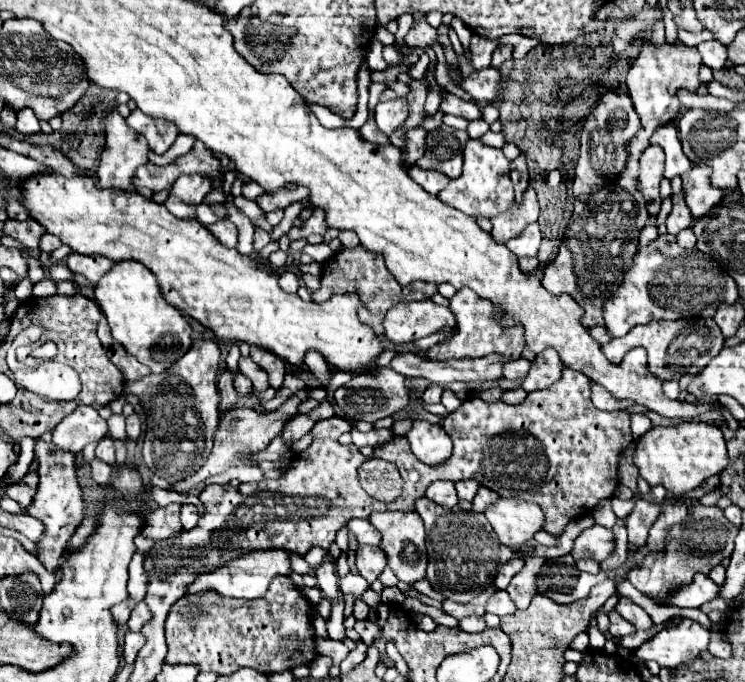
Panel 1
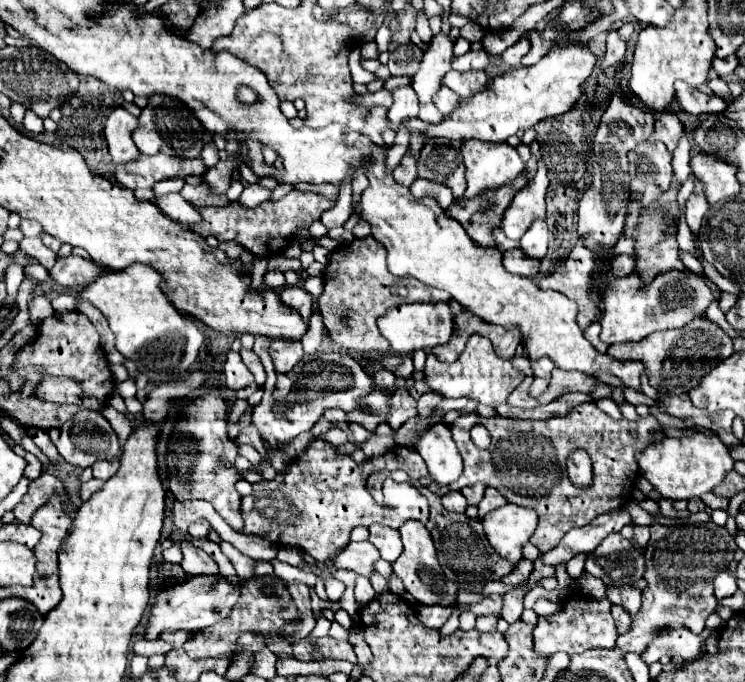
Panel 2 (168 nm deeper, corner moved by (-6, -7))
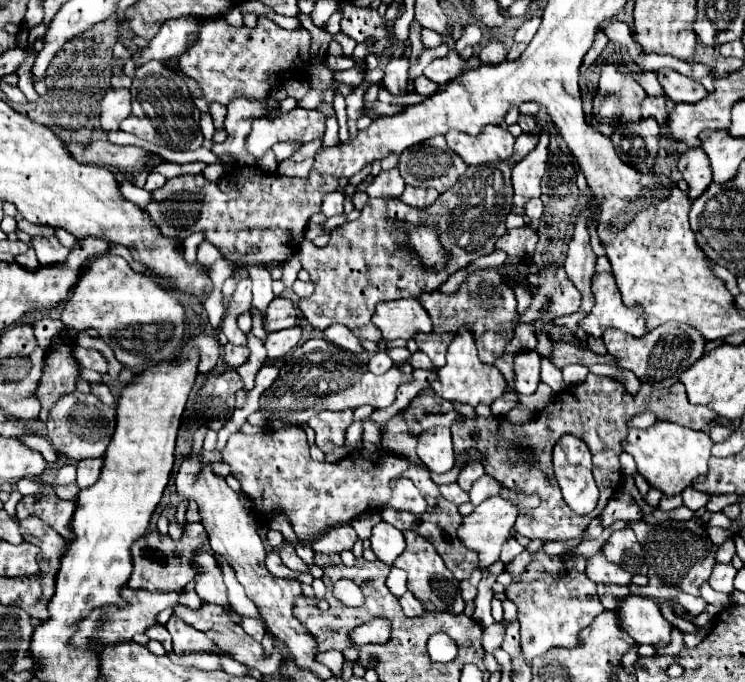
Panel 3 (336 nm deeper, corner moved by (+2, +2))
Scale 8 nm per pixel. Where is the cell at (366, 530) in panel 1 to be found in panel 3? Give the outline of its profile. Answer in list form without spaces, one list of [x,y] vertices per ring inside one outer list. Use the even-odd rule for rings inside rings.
[[[380,521],[374,529],[372,529],[372,551],[376,553],[376,557],[386,563],[388,567],[394,565],[396,557],[406,549],[406,541],[400,529],[392,527],[390,523]]]

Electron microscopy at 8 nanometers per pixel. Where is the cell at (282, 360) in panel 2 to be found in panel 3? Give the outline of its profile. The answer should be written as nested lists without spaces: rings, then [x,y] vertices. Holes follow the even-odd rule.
[[[290,327],[290,329],[282,329],[282,331],[276,331],[276,333],[268,333],[266,337],[266,351],[268,351],[268,357],[270,359],[278,359],[278,357],[284,357],[290,349],[294,349],[300,341],[300,335],[302,335],[302,329],[300,327]]]

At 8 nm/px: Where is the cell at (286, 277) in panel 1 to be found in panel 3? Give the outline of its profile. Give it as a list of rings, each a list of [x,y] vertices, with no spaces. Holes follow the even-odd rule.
[[[274,297],[266,309],[264,331],[272,333],[272,331],[294,327],[294,325],[296,325],[296,307],[292,305],[292,301],[286,297]]]

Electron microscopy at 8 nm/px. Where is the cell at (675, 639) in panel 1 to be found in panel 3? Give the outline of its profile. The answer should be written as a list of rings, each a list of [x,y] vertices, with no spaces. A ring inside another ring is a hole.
[[[646,595],[616,597],[616,613],[622,631],[626,631],[638,645],[658,645],[666,639],[670,643],[670,623],[660,615],[658,603]]]

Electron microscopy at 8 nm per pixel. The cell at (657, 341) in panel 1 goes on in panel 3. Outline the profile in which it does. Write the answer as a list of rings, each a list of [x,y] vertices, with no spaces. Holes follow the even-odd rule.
[[[664,323],[642,337],[632,337],[628,333],[622,333],[620,329],[606,329],[602,341],[608,349],[608,355],[612,355],[620,367],[630,369],[640,379],[640,383],[664,385],[664,387],[674,385],[680,373],[690,365],[694,365],[704,355],[706,345],[704,337],[700,337],[696,329],[682,323]]]

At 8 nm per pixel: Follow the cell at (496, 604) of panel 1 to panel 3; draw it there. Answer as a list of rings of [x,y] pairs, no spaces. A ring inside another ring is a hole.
[[[476,569],[470,577],[466,577],[464,581],[460,581],[460,587],[462,587],[462,599],[464,601],[472,601],[476,597],[476,587],[478,587],[478,581],[480,581],[482,573],[480,569]]]

